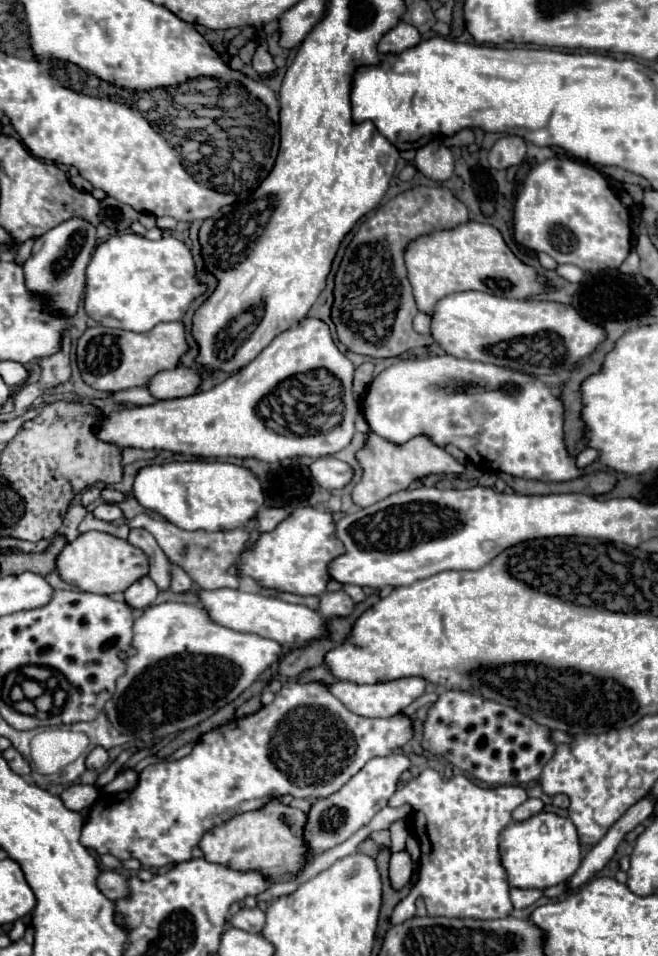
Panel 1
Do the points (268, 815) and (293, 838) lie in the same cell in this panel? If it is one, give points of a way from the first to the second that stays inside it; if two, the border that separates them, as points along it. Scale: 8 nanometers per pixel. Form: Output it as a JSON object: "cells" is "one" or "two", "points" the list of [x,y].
{"cells":"one","points":[[278,830]]}

